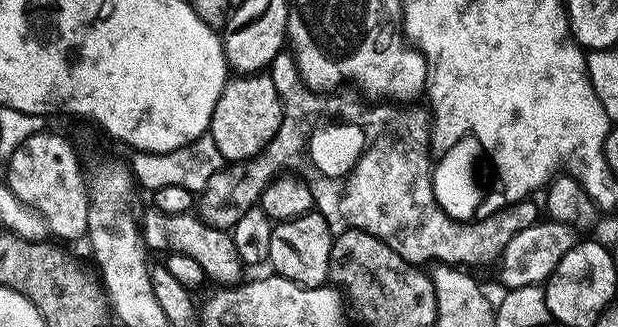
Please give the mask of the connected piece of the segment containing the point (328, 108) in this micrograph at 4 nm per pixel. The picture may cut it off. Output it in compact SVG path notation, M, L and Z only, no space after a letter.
M283 51L272 59L268 76L282 96L282 122L276 135L255 157L247 161L235 161L216 171L197 194L197 216L204 223L217 229L233 230L240 219L261 202L262 192L283 175L293 175L306 182L314 196L314 209L324 215L330 232L337 235L346 229L359 229L378 237L394 257L403 257L411 265L426 267L429 261L438 265L471 267L490 265L501 258L504 247L528 227L540 220L540 205L534 199L503 204L499 213L491 217L471 221L450 218L437 205L433 195L432 150L430 127L432 117L418 103L403 107L398 103L374 103L365 105L358 97L346 91L315 91L303 85L294 54Z

